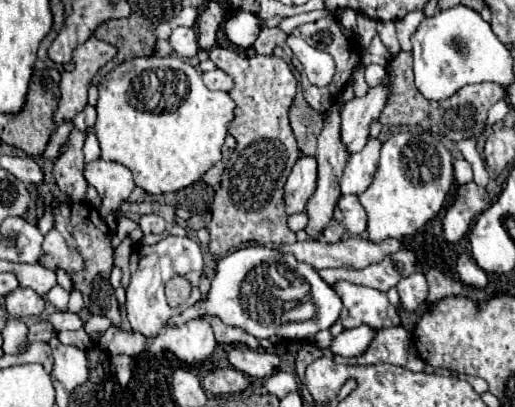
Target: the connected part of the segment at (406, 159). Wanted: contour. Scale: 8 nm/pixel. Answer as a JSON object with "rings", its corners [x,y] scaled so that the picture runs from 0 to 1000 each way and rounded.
{"rings":[[[771,324],[740,359],[728,437],[697,482],[713,516],[717,590],[783,585],[806,575],[817,555],[841,541],[860,511],[864,482],[880,452],[880,378],[860,359],[852,334],[833,324]]]}

